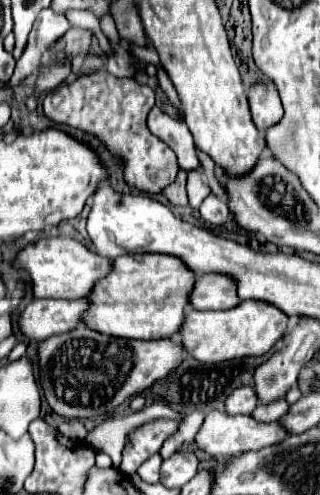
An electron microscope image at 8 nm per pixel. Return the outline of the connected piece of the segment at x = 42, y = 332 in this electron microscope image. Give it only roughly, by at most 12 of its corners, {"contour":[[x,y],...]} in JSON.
{"contour":[[39,298],[19,318],[29,340],[73,330],[89,298]]}

